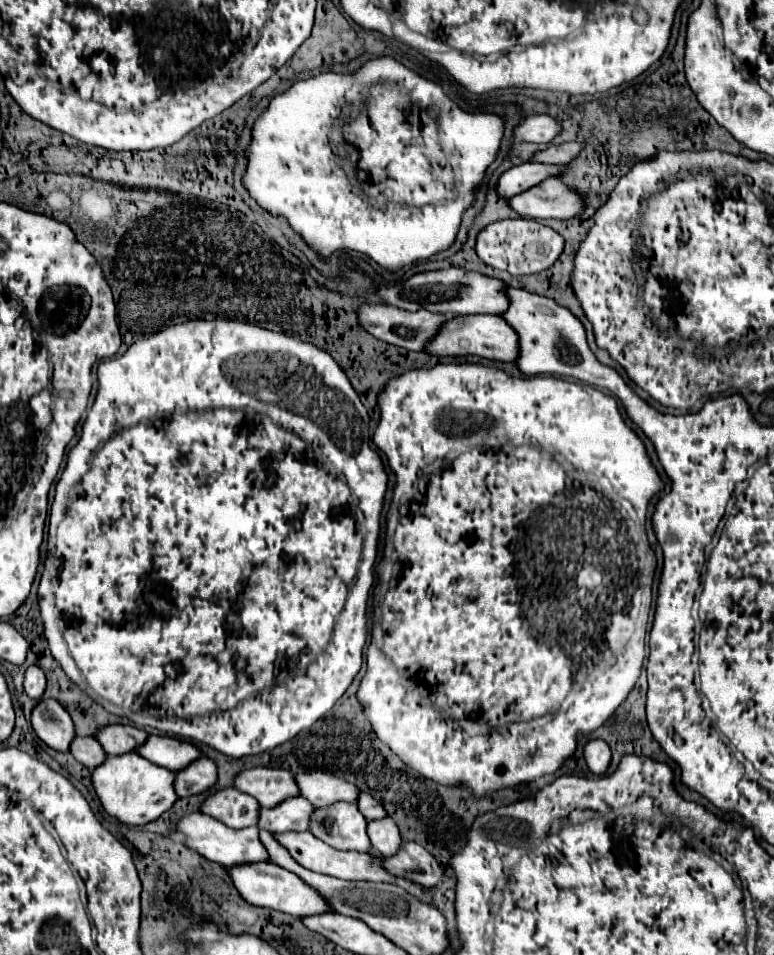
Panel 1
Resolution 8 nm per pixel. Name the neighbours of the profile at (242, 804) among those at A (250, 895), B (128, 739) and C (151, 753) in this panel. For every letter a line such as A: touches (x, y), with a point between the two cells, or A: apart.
A: apart
B: apart
C: apart

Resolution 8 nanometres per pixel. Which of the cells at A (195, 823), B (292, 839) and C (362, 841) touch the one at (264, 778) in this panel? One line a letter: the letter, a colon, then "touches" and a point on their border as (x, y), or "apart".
A: apart
B: apart
C: apart

